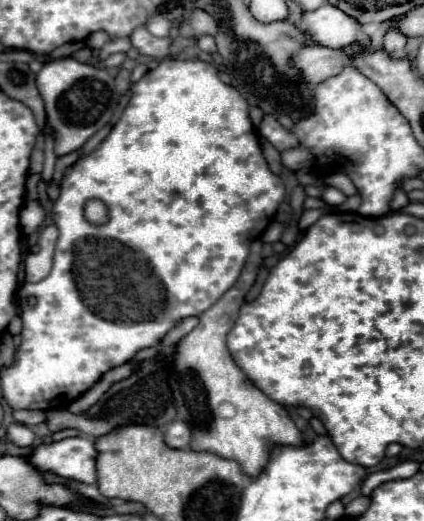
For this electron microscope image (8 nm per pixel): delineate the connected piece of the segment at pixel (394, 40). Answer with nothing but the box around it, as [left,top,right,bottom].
[384,32,406,58]

